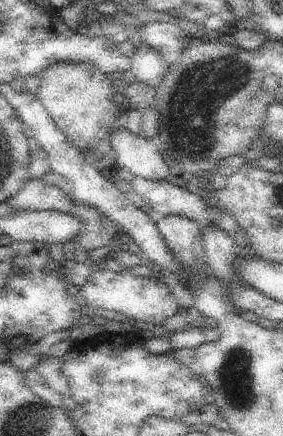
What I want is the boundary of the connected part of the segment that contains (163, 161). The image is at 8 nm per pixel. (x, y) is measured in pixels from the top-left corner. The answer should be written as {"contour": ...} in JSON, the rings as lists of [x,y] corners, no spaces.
{"contour":[[[115,128],[111,136],[118,168],[129,170],[134,177],[153,181],[165,180],[170,174],[170,161],[159,152],[156,142],[127,128]]]}

